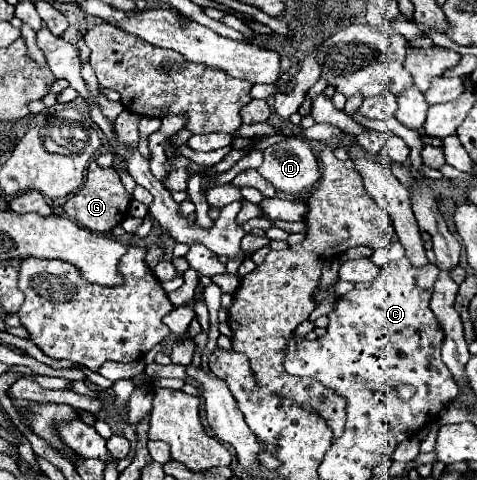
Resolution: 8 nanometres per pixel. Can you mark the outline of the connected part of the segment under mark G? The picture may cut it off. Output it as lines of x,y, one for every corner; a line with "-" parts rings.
91,161
87,167
85,183
77,193
69,197
69,201
63,205
63,211
81,227
93,233
109,233
115,225
123,223
129,211
129,203
131,203
131,195
125,191
117,171
113,167
99,167
95,161

